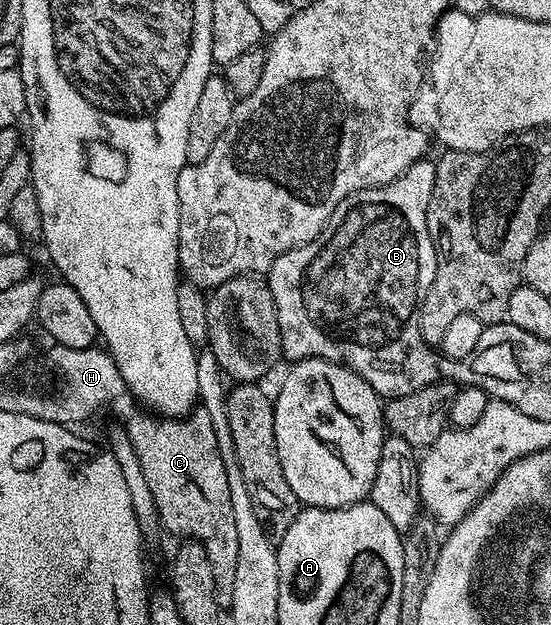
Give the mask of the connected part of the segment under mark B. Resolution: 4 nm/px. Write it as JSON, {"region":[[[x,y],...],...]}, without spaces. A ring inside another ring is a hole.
{"region":[[[423,160],[412,164],[400,177],[388,184],[373,186],[367,190],[356,192],[344,200],[340,200],[338,210],[330,217],[331,220],[336,220],[336,224],[326,225],[328,232],[324,232],[324,236],[320,236],[320,240],[316,240],[316,244],[320,244],[320,246],[318,246],[316,254],[306,262],[306,266],[302,268],[302,274],[300,274],[300,286],[298,286],[300,306],[302,306],[302,310],[306,314],[306,320],[308,320],[306,326],[312,326],[314,330],[280,330],[282,352],[287,359],[289,357],[290,360],[323,358],[329,362],[338,362],[342,366],[347,366],[352,372],[356,372],[378,395],[386,400],[408,396],[412,392],[416,392],[428,384],[439,381],[443,377],[442,366],[438,363],[438,360],[440,361],[439,351],[431,343],[423,340],[418,322],[415,326],[410,326],[410,317],[418,316],[418,308],[422,301],[422,295],[428,292],[428,288],[432,288],[432,280],[436,276],[438,257],[436,256],[434,241],[428,232],[428,220],[426,219],[428,200],[432,196],[432,188],[435,184],[436,165],[433,161]]]}

